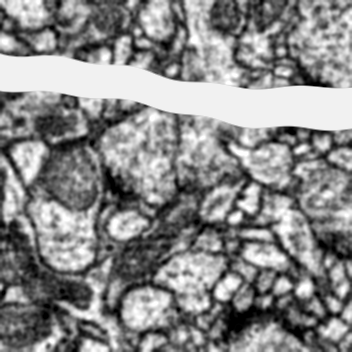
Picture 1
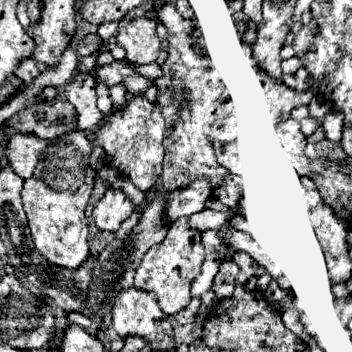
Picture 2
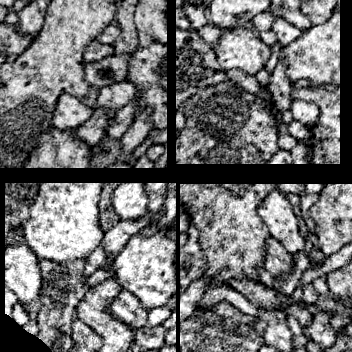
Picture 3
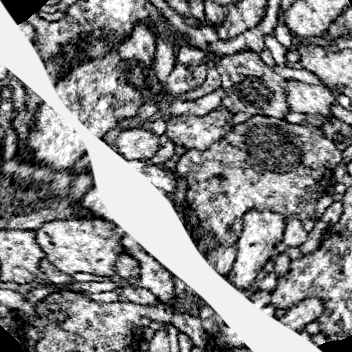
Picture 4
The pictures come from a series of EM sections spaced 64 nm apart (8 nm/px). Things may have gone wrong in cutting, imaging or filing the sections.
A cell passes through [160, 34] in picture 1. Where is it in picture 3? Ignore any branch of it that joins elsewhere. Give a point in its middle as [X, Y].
[238, 49]

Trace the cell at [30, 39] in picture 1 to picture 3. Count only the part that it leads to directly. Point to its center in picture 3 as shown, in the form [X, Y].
[108, 37]

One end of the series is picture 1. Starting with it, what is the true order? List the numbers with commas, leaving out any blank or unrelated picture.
1, 2, 4, 3

